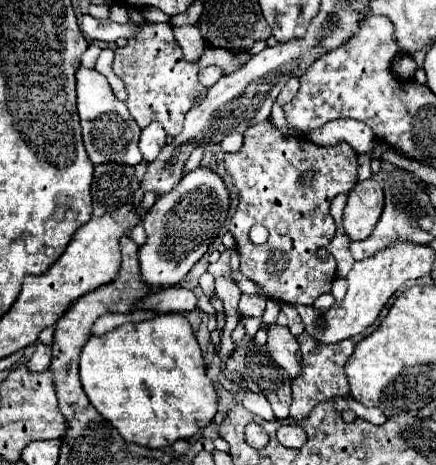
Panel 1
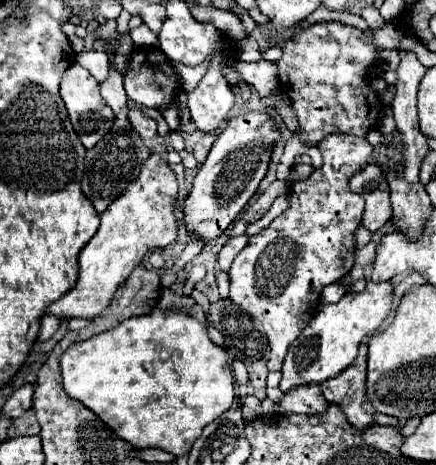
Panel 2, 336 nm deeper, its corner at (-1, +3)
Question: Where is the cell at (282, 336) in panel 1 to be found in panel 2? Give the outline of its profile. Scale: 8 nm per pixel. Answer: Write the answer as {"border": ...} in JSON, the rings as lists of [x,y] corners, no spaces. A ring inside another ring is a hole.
{"border":[[[303,385],[291,389],[279,403],[279,413],[291,415],[291,413],[301,413],[301,415],[315,415],[323,413],[327,409],[327,399],[321,393],[319,385]]]}

